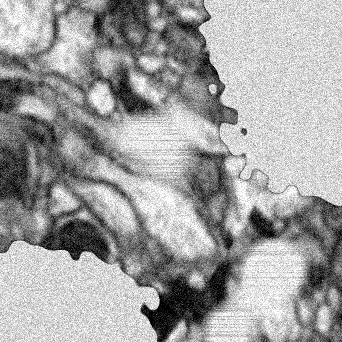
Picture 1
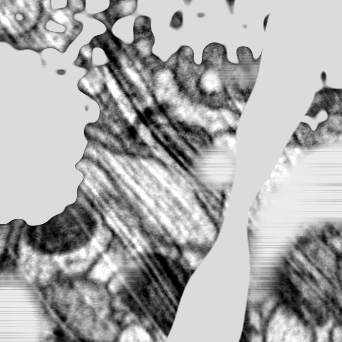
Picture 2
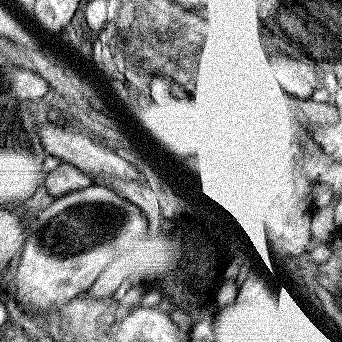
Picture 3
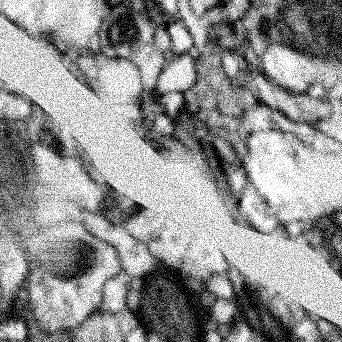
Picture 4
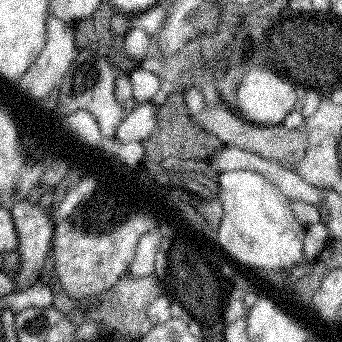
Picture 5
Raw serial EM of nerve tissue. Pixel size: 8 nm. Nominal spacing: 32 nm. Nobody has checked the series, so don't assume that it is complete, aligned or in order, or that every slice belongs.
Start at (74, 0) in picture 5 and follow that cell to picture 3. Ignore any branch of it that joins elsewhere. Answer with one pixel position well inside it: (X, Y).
(59, 2)

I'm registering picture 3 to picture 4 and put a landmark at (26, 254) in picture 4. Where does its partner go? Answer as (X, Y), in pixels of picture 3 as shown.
(27, 227)

